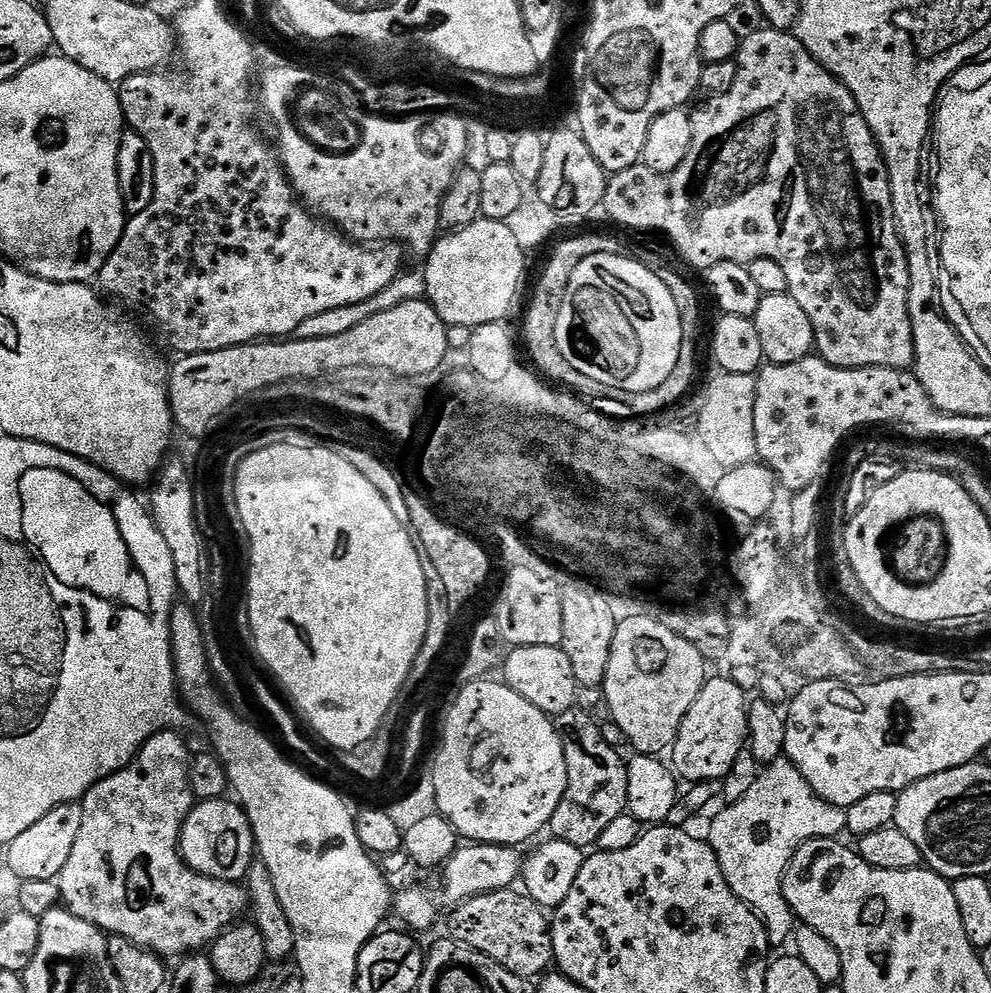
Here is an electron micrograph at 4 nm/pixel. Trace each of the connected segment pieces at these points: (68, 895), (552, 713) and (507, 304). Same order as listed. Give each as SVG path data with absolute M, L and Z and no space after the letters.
M176 730L167 732L156 732L147 742L141 746L136 757L128 763L122 770L118 770L112 776L107 776L105 780L99 780L82 801L82 826L78 829L78 838L74 841L74 848L70 850L70 856L66 858L66 866L62 866L58 877L60 888L60 900L63 907L67 908L78 918L98 926L105 934L115 934L125 936L130 942L134 942L139 948L146 948L150 952L155 952L161 958L176 956L184 958L195 953L203 946L211 945L212 941L224 931L225 928L241 919L249 907L249 896L247 891L239 883L230 880L215 880L209 876L199 876L190 865L184 862L180 854L180 832L184 828L184 819L189 816L194 807L194 797L190 790L188 781L188 761L190 751L184 745L181 733Z
M522 646L512 648L502 661L503 683L514 690L514 694L522 694L530 706L538 706L549 718L566 714L566 710L577 707L576 692L578 685L574 678L574 668L570 666L570 658L566 658L564 649L559 646Z
M478 219L470 226L458 228L441 235L423 261L426 276L426 299L442 318L442 322L453 329L471 330L483 324L499 324L507 321L508 311L520 296L520 283L524 280L525 249L520 247L518 238L503 220Z

